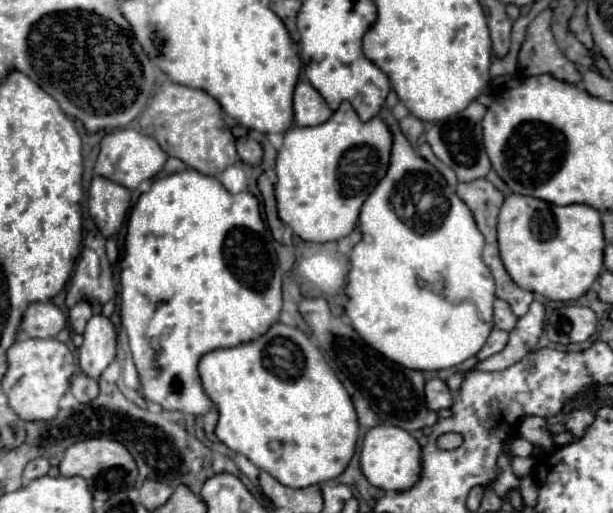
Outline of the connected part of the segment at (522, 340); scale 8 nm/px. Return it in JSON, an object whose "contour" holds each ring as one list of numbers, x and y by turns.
{"contour":[[535,300,525,316,517,320,517,326,509,332,509,342,507,346,493,354,491,358,477,362,473,370,503,370,509,368,511,364,523,360,529,352,535,350,541,332,543,332,543,318,545,318,545,308,539,300]]}

